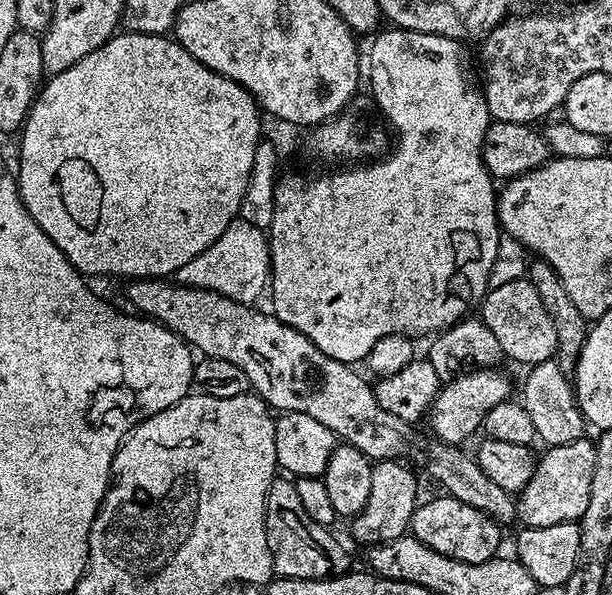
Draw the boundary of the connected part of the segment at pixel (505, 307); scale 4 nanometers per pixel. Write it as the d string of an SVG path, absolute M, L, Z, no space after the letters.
M530 277L509 280L509 284L501 284L501 288L488 289L481 303L481 317L485 324L489 324L493 336L497 336L497 344L501 344L508 359L524 362L524 367L530 368L556 357L557 331L553 328L553 320L549 320L549 312L545 312L545 304L541 304L541 296L537 296L537 288L531 283Z

